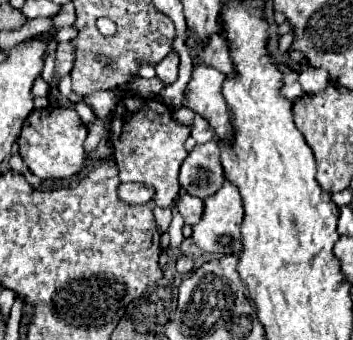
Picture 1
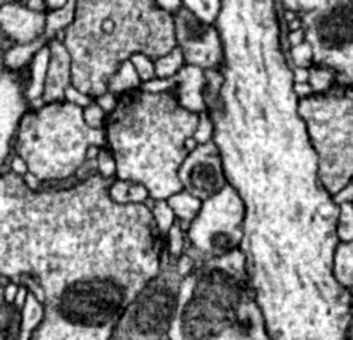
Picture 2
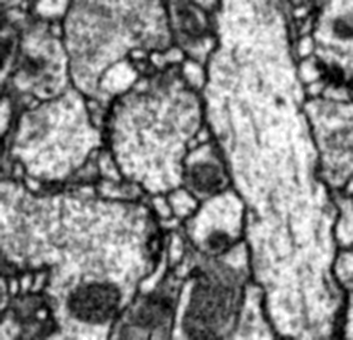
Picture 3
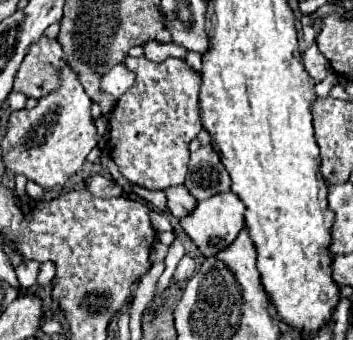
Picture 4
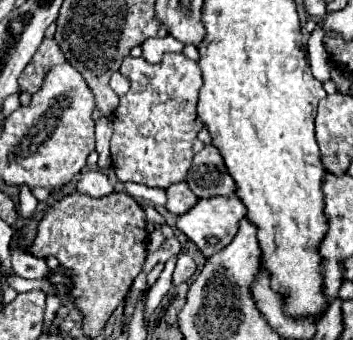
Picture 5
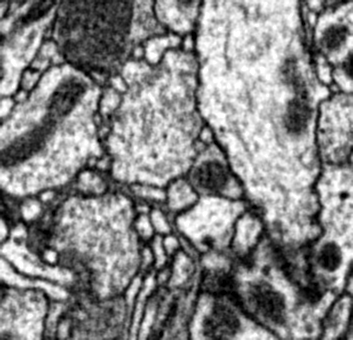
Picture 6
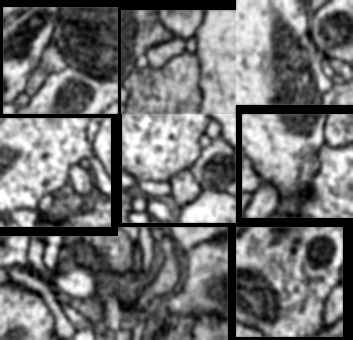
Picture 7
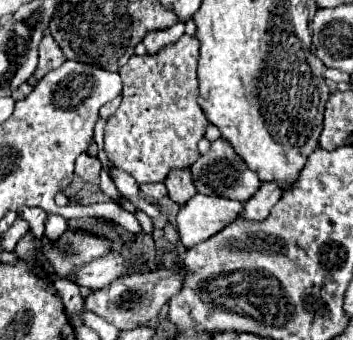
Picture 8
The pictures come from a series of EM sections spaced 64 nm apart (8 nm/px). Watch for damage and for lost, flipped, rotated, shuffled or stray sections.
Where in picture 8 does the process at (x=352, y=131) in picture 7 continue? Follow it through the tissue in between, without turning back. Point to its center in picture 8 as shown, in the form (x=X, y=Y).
(x=343, y=111)

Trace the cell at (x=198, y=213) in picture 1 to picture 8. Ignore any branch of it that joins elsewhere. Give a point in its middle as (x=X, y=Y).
(x=181, y=189)

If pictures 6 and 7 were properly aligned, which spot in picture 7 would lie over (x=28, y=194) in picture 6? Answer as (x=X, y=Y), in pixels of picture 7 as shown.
(x=20, y=198)

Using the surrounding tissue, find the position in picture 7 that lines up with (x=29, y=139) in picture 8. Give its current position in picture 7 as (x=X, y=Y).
(x=21, y=143)

